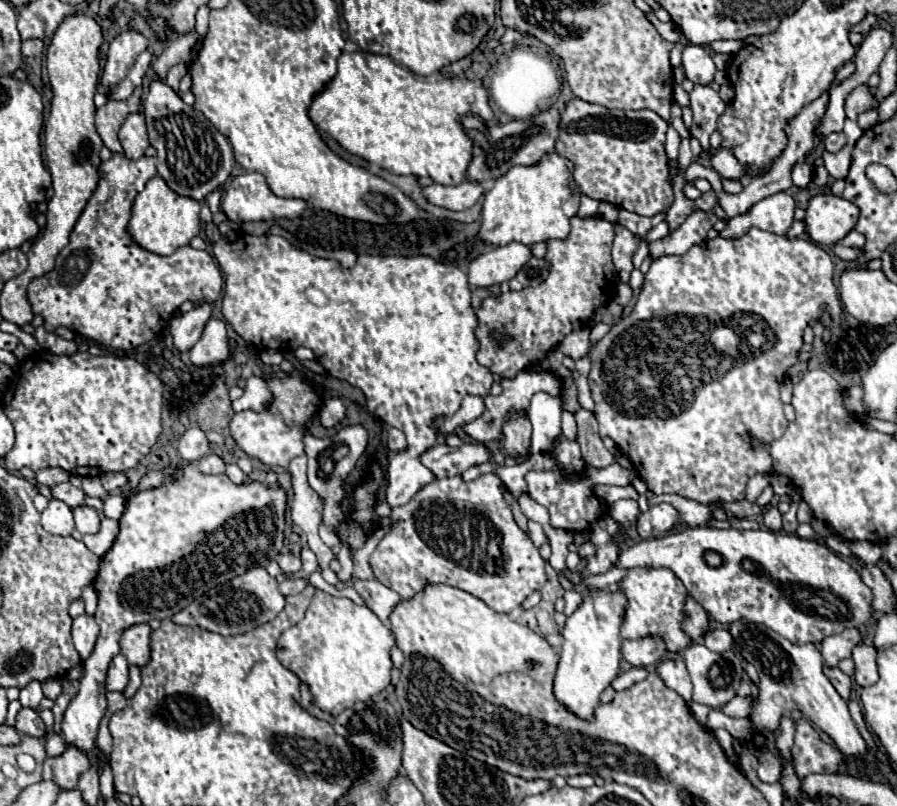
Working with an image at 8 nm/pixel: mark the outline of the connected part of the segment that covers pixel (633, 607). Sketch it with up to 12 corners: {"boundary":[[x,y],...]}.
{"boundary":[[634,567],[626,595],[622,639],[660,633],[668,651],[680,629],[686,591],[666,567]]}

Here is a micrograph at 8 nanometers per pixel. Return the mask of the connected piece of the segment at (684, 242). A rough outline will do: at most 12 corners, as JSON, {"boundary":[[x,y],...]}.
{"boundary":[[692,213],[650,243],[650,257],[684,255],[706,239],[718,217]]}

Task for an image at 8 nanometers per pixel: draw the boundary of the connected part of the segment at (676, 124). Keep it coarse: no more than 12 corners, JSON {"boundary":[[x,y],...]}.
{"boundary":[[672,105],[672,127],[680,137],[690,137],[678,105]]}

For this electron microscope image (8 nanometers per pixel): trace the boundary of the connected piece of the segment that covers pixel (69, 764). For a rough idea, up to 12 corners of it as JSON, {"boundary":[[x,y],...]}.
{"boundary":[[66,747],[46,757],[44,779],[74,789],[88,755]]}

